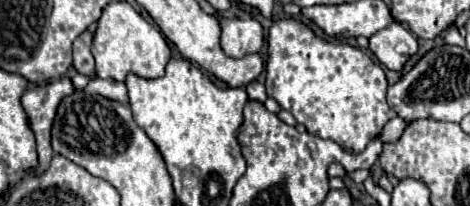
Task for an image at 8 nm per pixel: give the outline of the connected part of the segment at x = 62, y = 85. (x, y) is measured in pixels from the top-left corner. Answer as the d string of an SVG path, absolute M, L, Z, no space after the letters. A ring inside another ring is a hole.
M68 77L54 81L54 83L46 83L46 85L38 85L28 89L22 95L22 107L28 113L32 131L36 135L36 145L38 145L38 167L30 169L28 173L34 175L42 175L52 159L52 147L50 147L50 127L52 127L52 119L58 107L58 101L62 97L66 97L66 93L72 93L72 81Z

